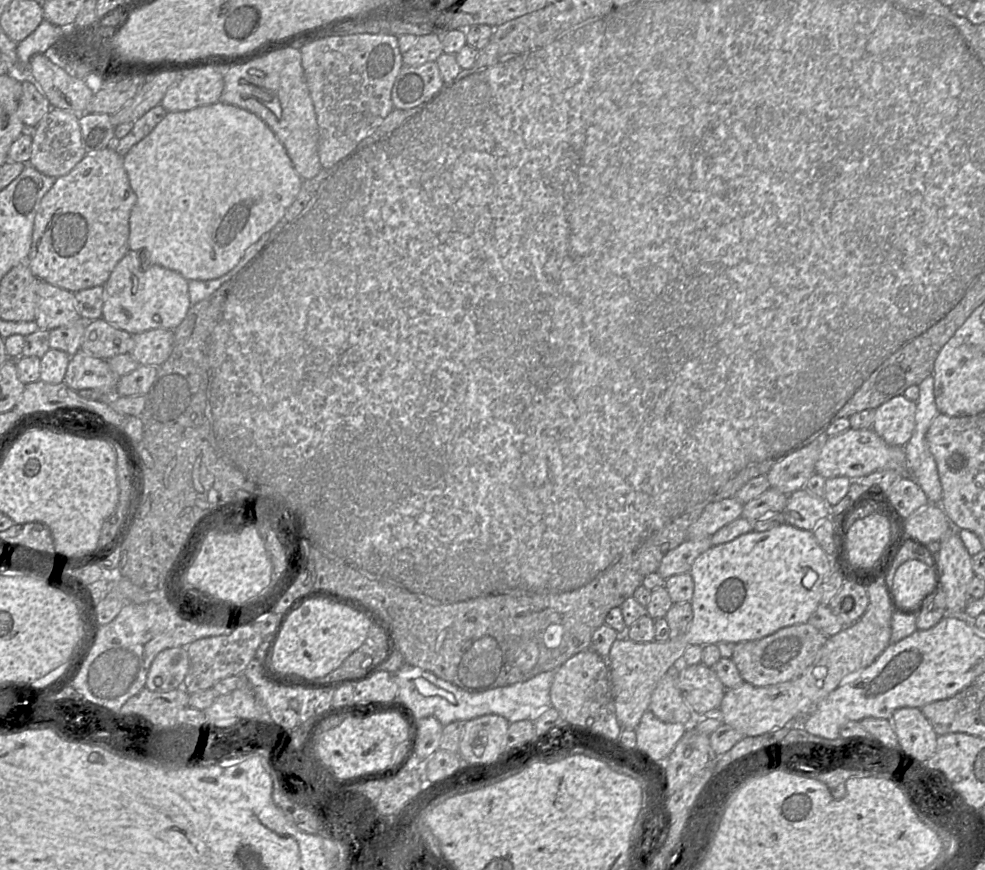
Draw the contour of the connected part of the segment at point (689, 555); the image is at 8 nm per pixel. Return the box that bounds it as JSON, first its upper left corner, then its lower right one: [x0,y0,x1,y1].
[657,537,712,580]

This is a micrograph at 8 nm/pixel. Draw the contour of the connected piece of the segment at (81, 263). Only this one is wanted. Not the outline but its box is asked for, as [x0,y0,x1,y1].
[27,145,136,293]

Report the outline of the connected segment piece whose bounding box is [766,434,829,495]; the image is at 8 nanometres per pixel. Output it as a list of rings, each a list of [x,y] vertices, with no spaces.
[[[821,434],[810,444],[776,462],[766,475],[771,488],[787,495],[804,488],[807,480],[815,474],[815,464],[828,439],[827,434]]]

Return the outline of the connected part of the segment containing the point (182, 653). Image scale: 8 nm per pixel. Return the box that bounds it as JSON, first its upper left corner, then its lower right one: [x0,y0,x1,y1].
[145,647,189,692]

